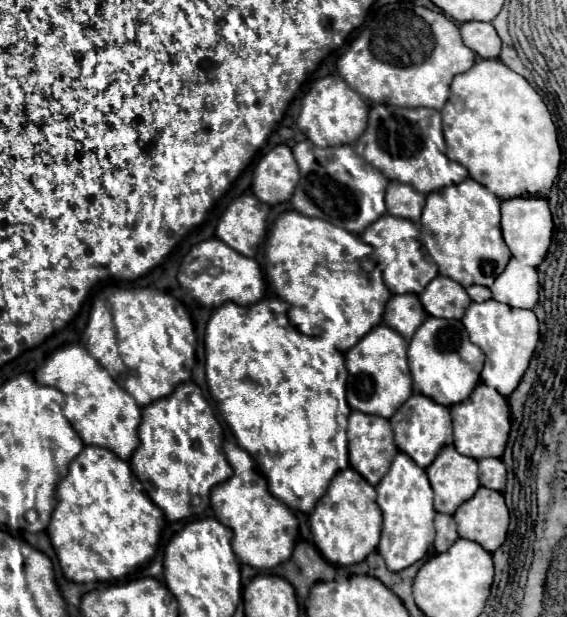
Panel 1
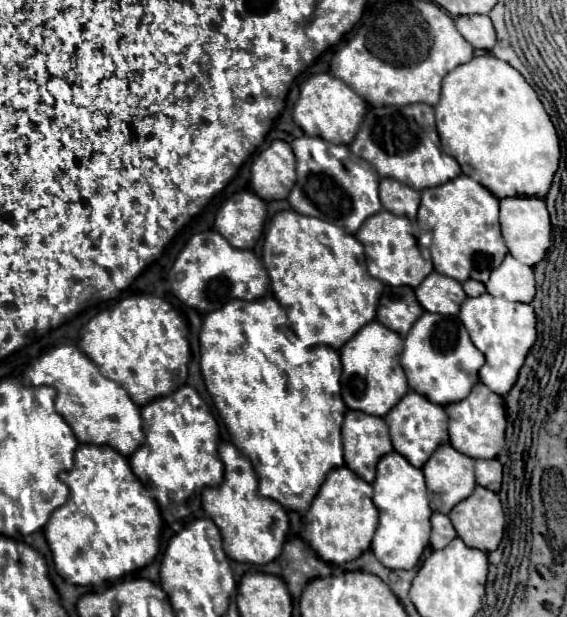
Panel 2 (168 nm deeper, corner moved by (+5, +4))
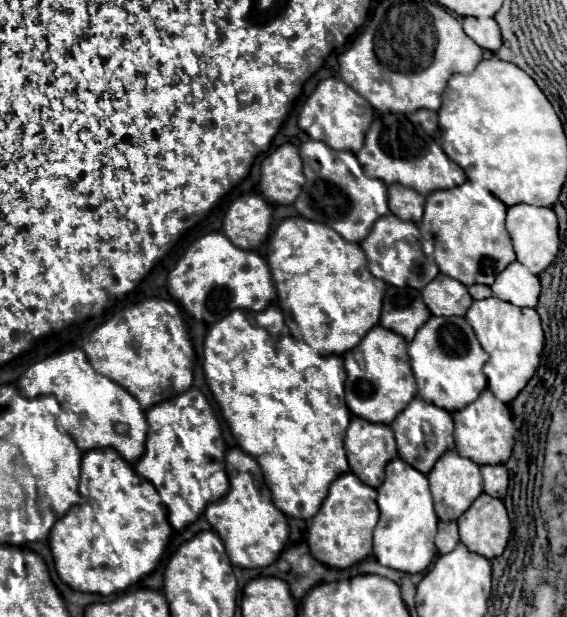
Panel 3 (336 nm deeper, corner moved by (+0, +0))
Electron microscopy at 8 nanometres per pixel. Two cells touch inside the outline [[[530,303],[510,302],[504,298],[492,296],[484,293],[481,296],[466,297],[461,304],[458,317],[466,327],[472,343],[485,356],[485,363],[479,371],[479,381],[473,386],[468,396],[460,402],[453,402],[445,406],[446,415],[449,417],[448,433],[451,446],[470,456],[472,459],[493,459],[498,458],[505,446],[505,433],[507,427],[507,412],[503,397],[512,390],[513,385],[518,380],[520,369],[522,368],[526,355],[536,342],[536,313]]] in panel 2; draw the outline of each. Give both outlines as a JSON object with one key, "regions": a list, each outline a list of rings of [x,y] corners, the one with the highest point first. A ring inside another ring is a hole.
{"regions":[[[[484,293],[481,296],[466,297],[464,303],[461,304],[458,317],[460,321],[466,327],[472,343],[474,346],[482,352],[485,356],[485,363],[482,365],[479,371],[479,381],[488,388],[492,389],[492,392],[498,394],[498,396],[506,396],[513,385],[518,380],[520,369],[522,368],[526,355],[531,350],[532,345],[536,342],[536,313],[530,303],[523,302],[510,302],[504,298],[492,296]]],[[[478,381],[464,400],[446,405],[450,445],[472,459],[498,458],[505,446],[507,412],[504,403],[503,396]]]]}

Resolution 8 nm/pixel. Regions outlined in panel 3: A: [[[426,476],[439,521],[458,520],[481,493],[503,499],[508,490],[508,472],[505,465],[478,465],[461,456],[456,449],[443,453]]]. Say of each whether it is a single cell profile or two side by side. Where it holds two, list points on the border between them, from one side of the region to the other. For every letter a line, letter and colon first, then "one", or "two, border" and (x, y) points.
A: two, border (480, 465), (479, 471), (483, 492)

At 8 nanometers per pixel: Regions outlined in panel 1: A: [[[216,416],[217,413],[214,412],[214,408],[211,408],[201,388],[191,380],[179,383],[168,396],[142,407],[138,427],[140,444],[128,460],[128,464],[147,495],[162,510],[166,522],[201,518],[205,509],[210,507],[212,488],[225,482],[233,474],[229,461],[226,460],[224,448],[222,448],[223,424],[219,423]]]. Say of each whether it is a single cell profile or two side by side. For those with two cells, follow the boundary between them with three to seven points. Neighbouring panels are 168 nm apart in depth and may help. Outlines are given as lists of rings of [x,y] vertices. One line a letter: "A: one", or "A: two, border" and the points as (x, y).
A: one

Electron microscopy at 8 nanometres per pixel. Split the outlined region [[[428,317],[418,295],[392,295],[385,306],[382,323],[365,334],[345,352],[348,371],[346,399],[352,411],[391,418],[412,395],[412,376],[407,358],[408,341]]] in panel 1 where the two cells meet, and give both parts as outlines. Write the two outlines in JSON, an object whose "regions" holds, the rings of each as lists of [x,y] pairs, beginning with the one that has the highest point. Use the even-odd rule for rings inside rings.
{"regions":[[[[392,295],[385,306],[382,323],[399,332],[405,340],[411,341],[414,332],[421,327],[428,317],[428,312],[422,308],[418,295]]],[[[379,323],[345,352],[348,371],[346,399],[352,411],[389,419],[410,398],[413,391],[407,349],[408,340],[393,328]]]]}

